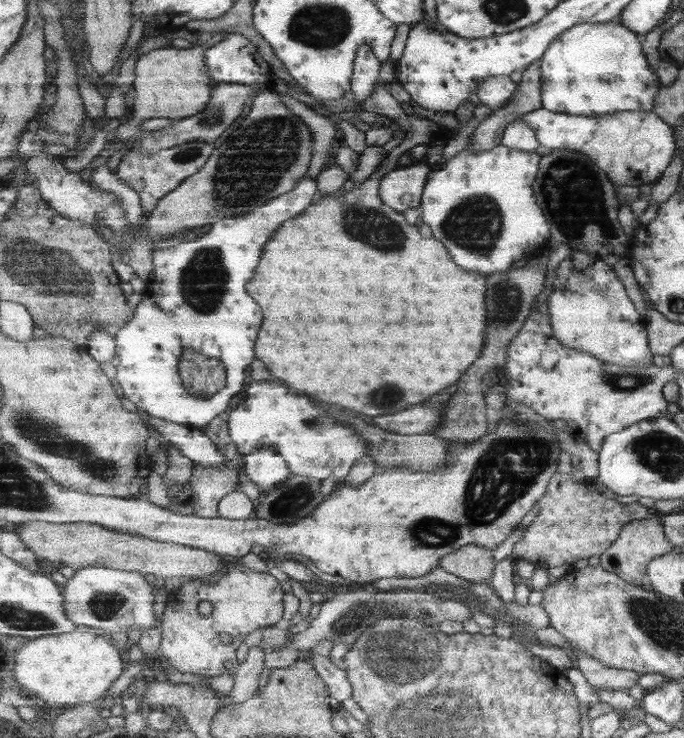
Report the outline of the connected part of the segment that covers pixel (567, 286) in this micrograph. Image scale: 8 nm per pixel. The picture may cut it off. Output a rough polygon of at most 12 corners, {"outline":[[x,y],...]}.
{"outline":[[572,251],[548,296],[556,338],[613,365],[653,364],[611,266]]}

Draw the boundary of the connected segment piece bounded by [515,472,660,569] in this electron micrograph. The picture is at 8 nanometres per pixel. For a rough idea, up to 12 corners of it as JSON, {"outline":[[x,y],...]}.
{"outline":[[556,473],[518,561],[556,568],[606,552],[632,520],[597,478]]}

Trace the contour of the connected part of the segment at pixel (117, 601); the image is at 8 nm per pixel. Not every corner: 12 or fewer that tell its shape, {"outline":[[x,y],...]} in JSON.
{"outline":[[90,566],[63,587],[65,614],[102,633],[157,626],[140,572]]}

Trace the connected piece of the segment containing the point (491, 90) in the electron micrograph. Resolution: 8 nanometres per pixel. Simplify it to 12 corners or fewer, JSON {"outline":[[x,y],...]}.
{"outline":[[493,76],[482,83],[478,96],[497,111],[519,90],[510,76]]}

